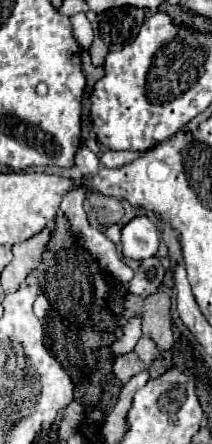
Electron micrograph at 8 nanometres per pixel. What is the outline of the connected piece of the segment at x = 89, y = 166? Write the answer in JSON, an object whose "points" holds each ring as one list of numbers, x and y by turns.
{"points":[[80,148,76,152,76,158,74,158,74,166,72,168,42,168,42,166,33,166,28,170,35,172,52,172,54,174,60,174,60,176,68,176,72,180,80,180,82,176,92,176,94,172,100,170,100,162,98,162,98,156,94,152,90,152,88,148]]}

